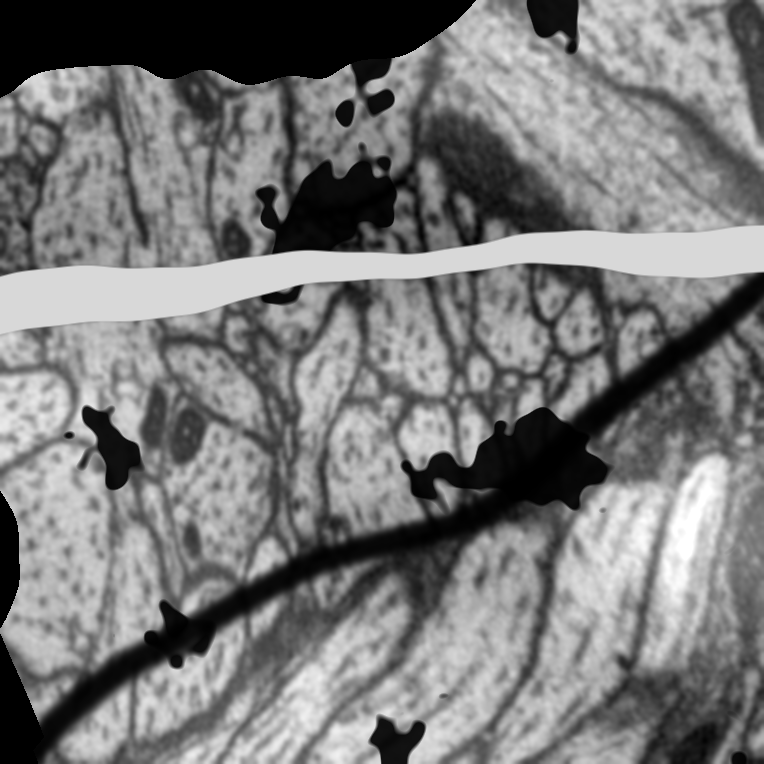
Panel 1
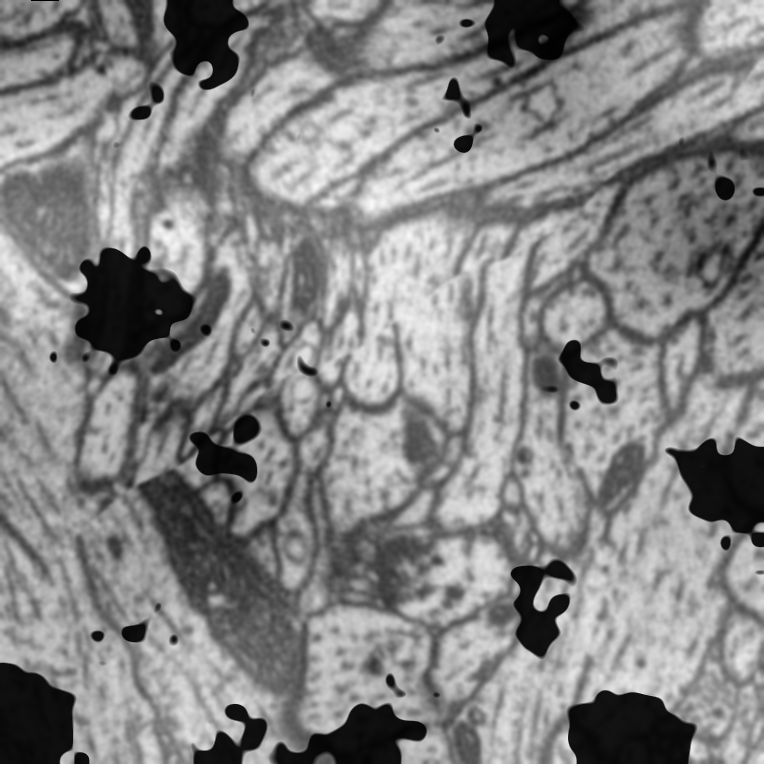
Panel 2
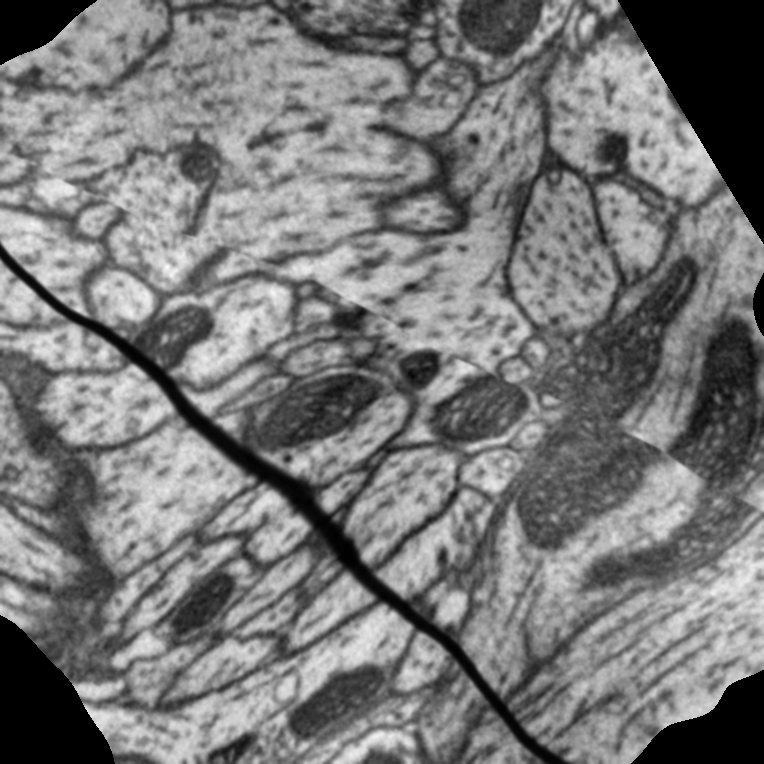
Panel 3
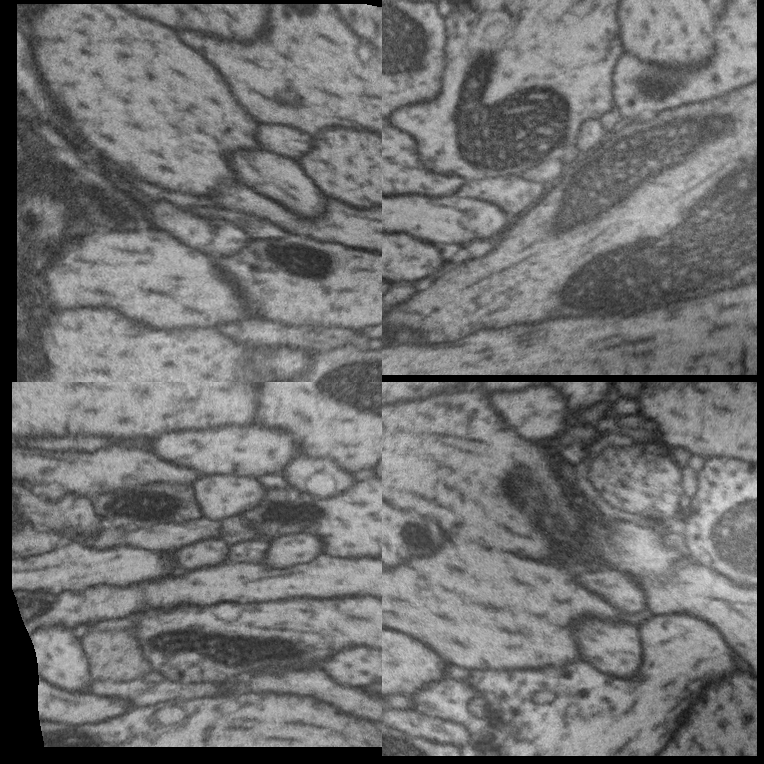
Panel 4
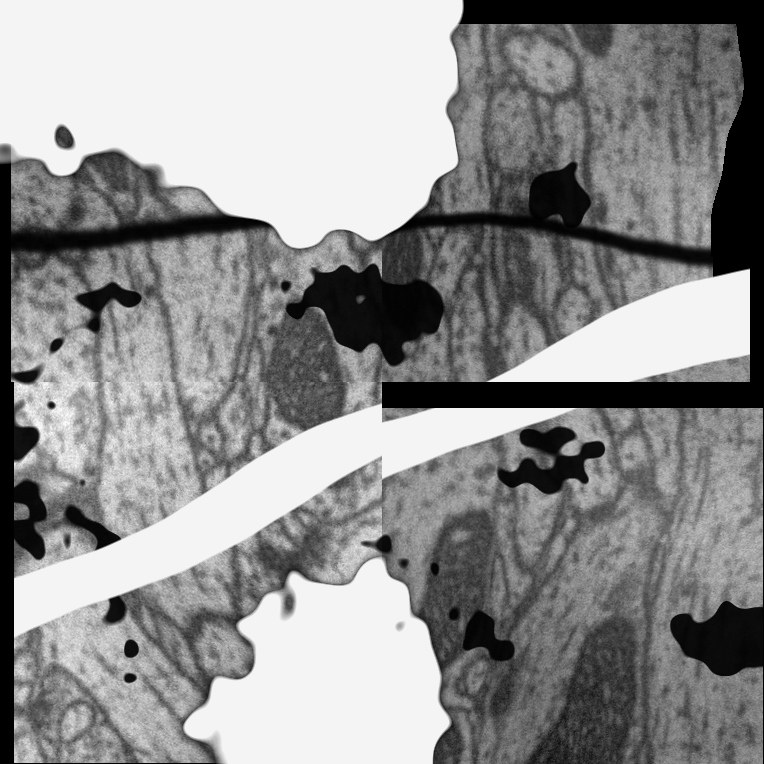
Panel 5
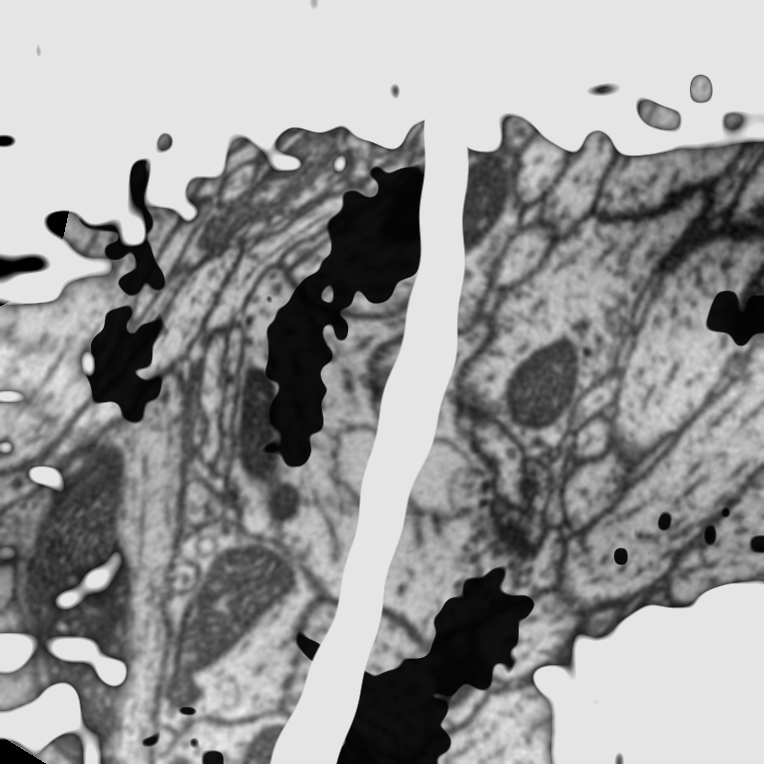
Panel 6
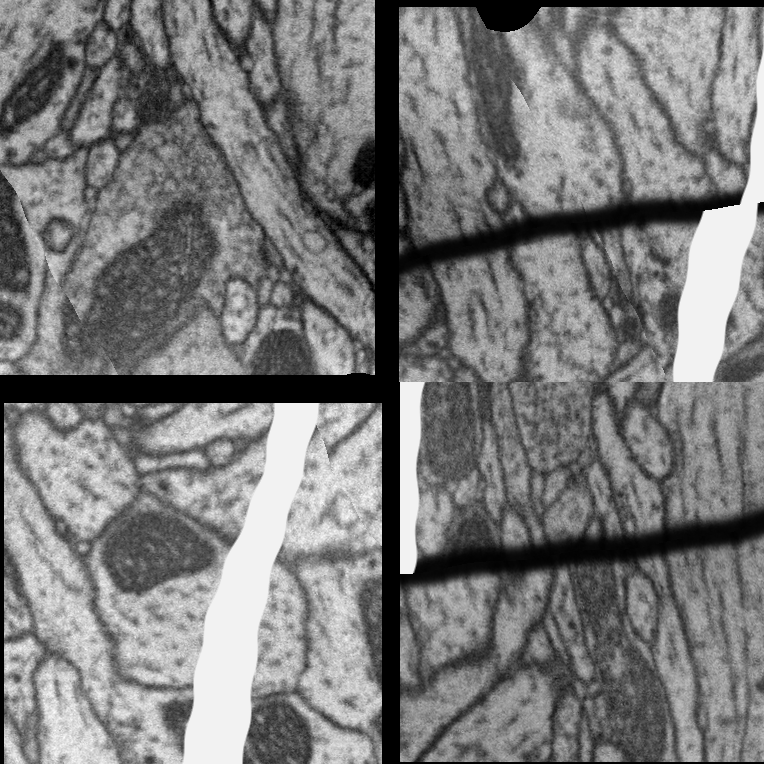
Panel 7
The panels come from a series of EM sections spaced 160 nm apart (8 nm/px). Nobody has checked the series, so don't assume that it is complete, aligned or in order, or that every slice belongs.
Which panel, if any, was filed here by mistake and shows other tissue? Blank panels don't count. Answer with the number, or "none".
none

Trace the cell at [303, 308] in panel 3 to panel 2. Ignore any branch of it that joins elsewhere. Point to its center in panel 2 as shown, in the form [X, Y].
[516, 526]

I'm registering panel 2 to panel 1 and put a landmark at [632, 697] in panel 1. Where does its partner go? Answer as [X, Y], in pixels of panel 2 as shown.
[262, 118]

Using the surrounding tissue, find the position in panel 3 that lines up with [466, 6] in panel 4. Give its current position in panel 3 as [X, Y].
[362, 347]

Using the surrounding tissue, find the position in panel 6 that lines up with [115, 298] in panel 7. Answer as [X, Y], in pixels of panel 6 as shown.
[107, 608]

